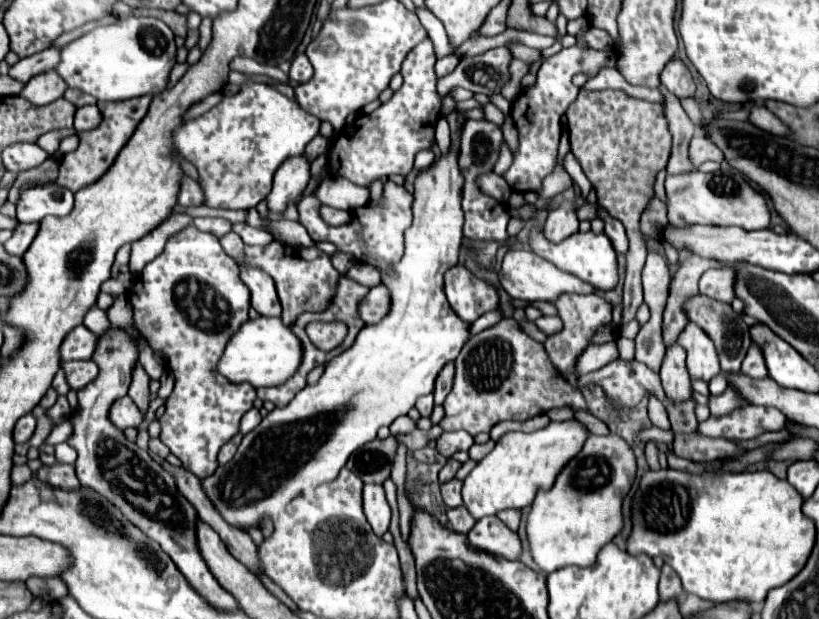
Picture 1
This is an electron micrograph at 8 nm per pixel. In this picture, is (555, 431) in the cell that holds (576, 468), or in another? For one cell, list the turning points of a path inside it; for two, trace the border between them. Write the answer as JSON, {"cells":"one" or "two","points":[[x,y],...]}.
{"cells":"two","points":[[531,506],[539,489],[549,490],[554,485],[556,476],[562,470],[563,465],[566,465],[582,450],[586,438],[591,434]]}

